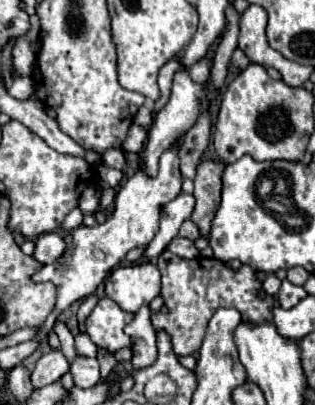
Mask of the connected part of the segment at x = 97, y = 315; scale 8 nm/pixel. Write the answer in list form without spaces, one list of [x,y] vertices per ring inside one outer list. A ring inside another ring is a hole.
[[[101,298],[87,318],[87,334],[89,338],[109,350],[115,352],[119,348],[131,346],[131,338],[125,336],[123,328],[133,320],[133,314],[123,312],[111,298]]]

